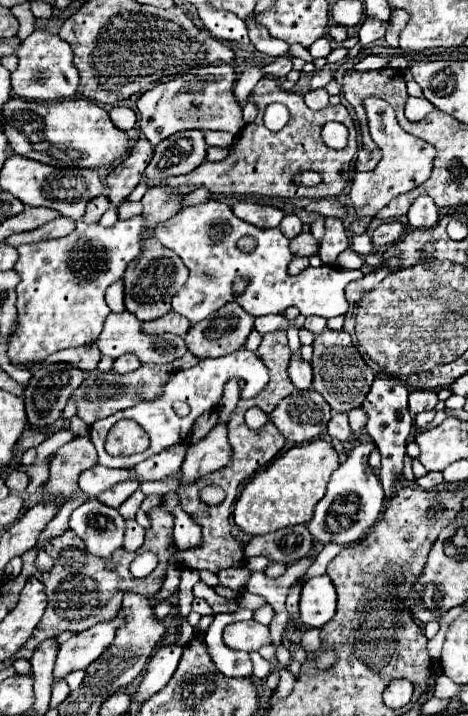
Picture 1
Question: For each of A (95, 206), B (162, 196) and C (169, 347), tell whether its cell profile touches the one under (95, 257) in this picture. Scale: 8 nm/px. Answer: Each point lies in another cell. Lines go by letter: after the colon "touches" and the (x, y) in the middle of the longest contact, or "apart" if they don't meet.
A: touches (89, 223)
B: touches (144, 222)
C: touches (102, 327)

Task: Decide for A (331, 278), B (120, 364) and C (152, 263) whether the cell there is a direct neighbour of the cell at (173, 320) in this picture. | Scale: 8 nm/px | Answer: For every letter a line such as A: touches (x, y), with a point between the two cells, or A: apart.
A: touches (182, 316)
B: apart
C: touches (156, 317)

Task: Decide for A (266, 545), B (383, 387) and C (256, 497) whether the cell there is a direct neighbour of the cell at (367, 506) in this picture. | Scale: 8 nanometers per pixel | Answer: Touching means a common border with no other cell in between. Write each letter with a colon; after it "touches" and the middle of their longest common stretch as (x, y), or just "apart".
A: touches (310, 533)
B: touches (381, 485)
C: touches (324, 493)

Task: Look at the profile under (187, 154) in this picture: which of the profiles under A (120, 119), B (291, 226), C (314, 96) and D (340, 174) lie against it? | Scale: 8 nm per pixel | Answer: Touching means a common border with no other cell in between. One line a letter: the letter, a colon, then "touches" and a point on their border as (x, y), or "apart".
A: apart
B: apart
C: apart
D: touches (182, 174)

